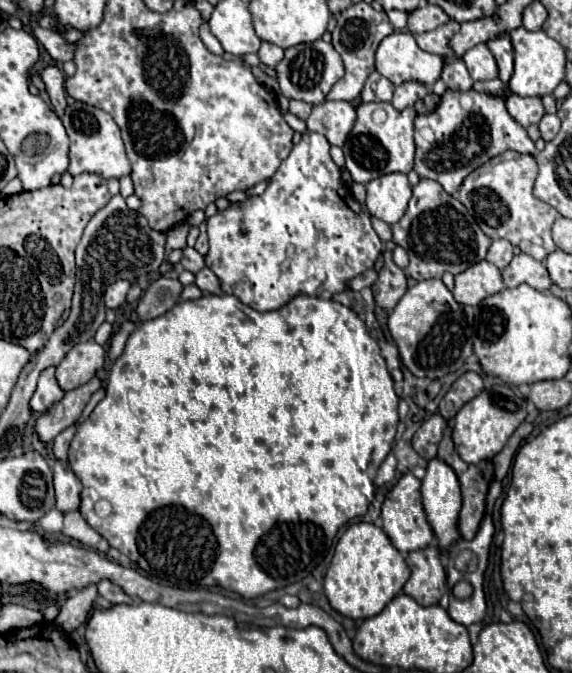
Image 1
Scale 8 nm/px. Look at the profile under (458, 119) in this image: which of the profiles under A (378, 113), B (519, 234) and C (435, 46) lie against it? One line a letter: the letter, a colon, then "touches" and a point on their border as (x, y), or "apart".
A: touches (414, 141)
B: touches (488, 160)
C: apart

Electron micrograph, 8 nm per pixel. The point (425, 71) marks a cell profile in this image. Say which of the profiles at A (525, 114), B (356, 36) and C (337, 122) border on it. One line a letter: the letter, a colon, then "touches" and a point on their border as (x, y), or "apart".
A: apart
B: touches (377, 47)
C: apart

